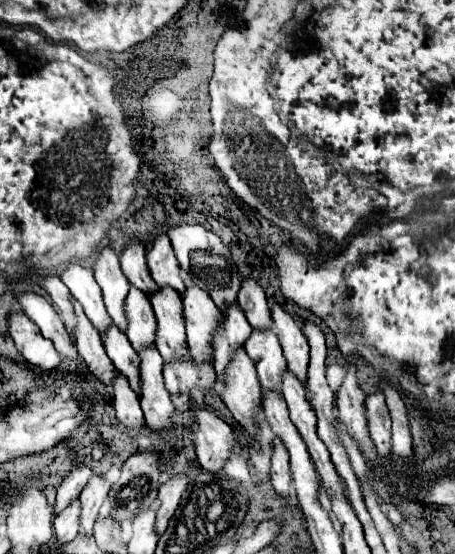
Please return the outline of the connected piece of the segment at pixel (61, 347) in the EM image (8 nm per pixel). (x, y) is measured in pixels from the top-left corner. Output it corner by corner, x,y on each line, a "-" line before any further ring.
23,292
23,294
17,296
17,300
21,302
23,312
41,328
41,334
53,342
55,350
63,358
67,358
67,360
79,358
77,348
75,348
69,332
65,330
59,314
49,304
49,300
45,300
43,296
39,296
35,292

